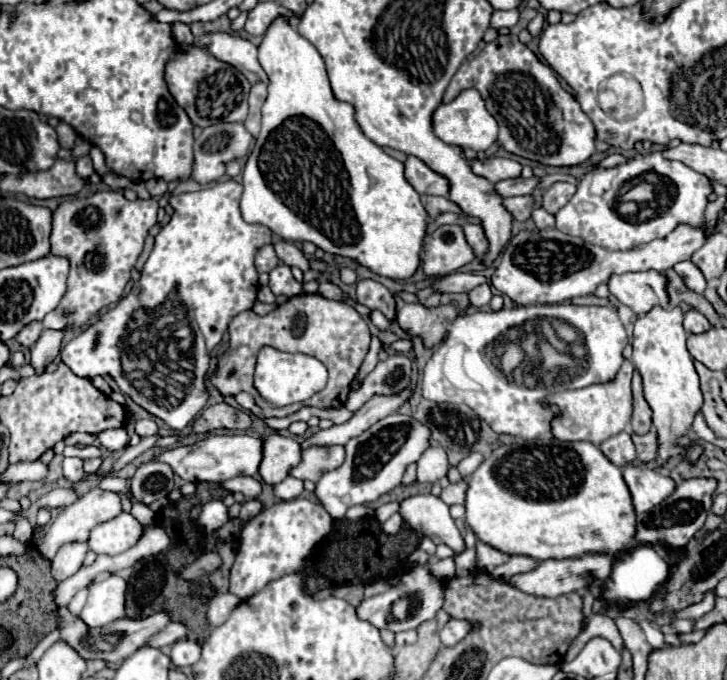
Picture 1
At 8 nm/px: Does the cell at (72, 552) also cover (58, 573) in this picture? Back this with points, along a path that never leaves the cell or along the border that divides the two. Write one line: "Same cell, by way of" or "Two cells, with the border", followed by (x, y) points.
Same cell, by way of (68, 564)

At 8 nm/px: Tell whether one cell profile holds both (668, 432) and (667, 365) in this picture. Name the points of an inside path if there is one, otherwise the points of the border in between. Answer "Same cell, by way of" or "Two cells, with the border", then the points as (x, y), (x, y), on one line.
Same cell, by way of (664, 399)

